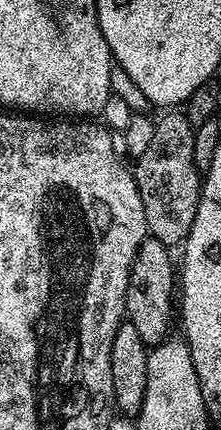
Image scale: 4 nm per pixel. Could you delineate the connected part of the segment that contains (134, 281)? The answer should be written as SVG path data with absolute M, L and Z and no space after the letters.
M151 237L142 241L138 253L132 262L128 288L126 289L126 301L124 313L127 322L138 329L138 337L149 345L164 342L169 338L168 326L174 319L174 292L178 287L178 271L172 268L173 252L162 241Z

